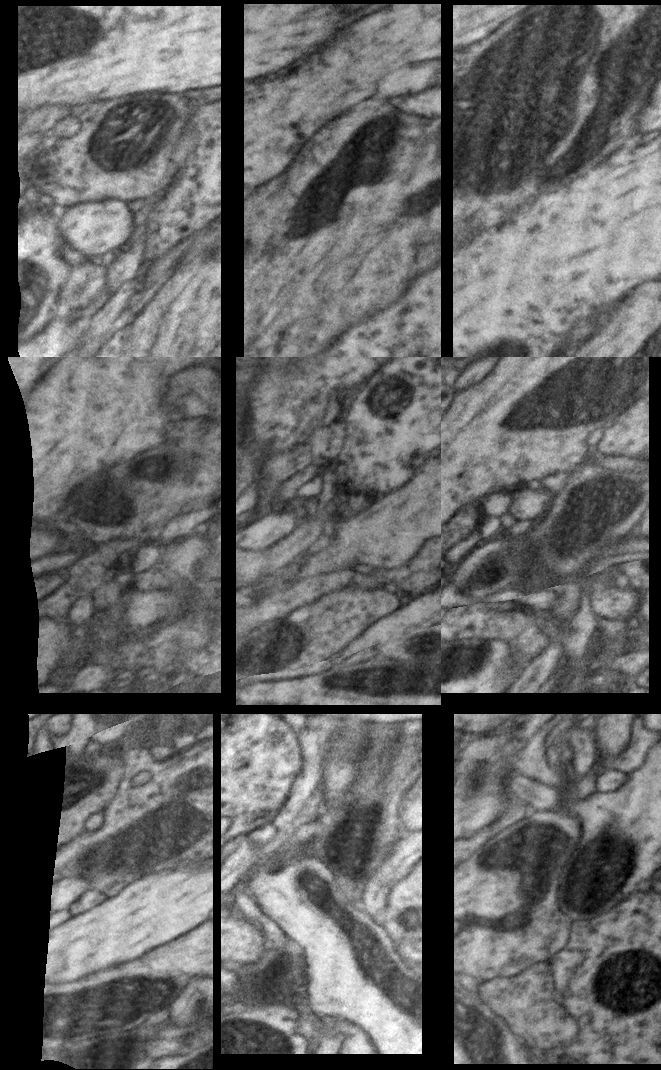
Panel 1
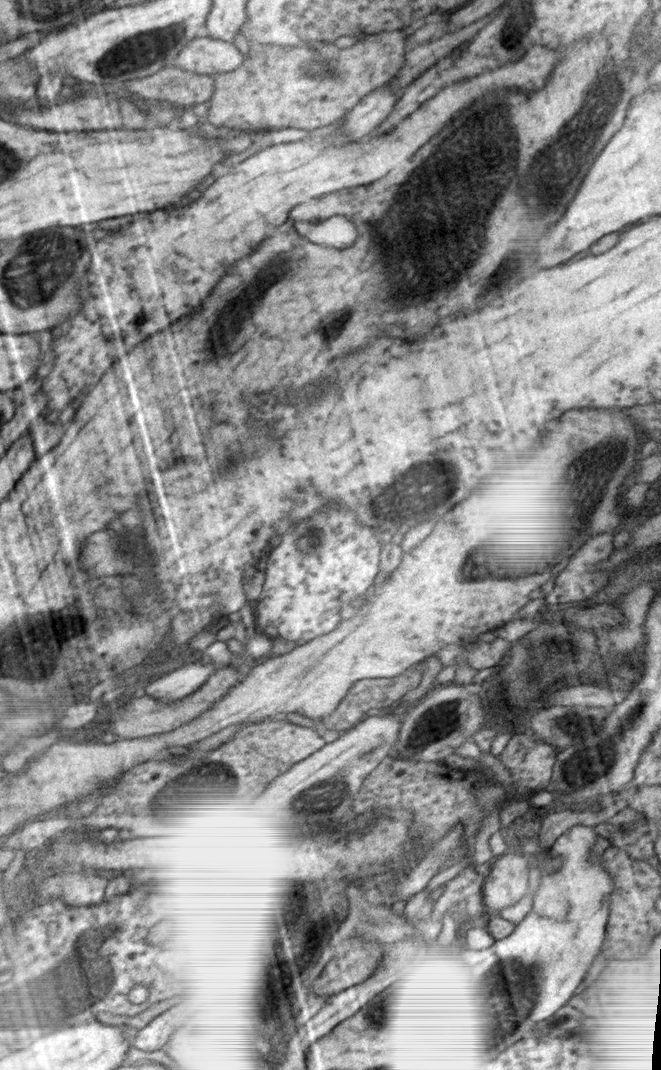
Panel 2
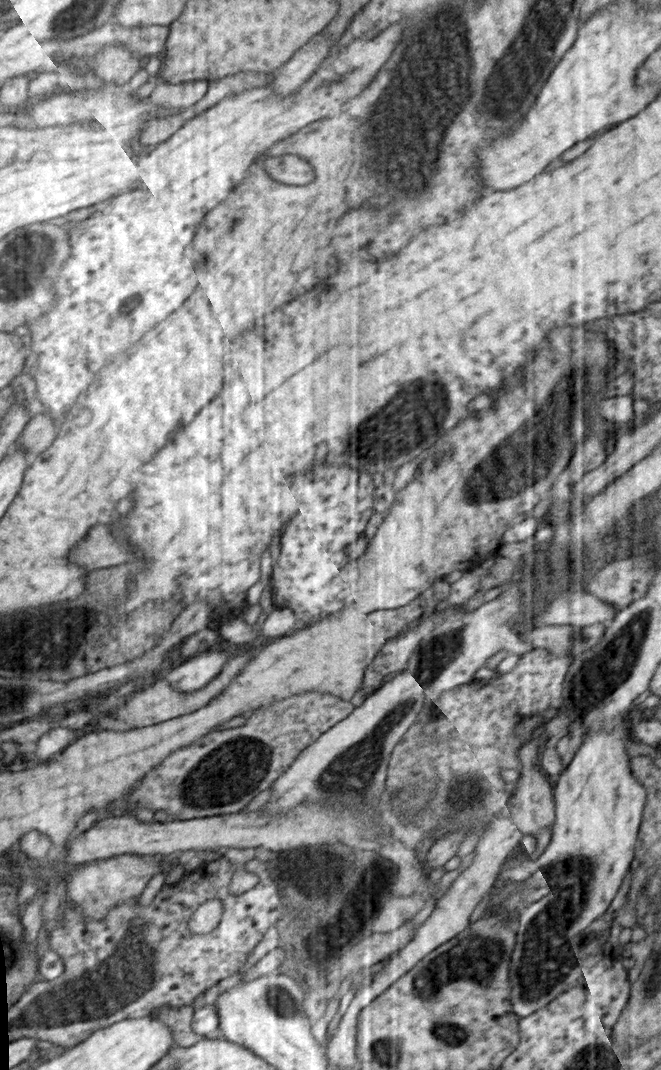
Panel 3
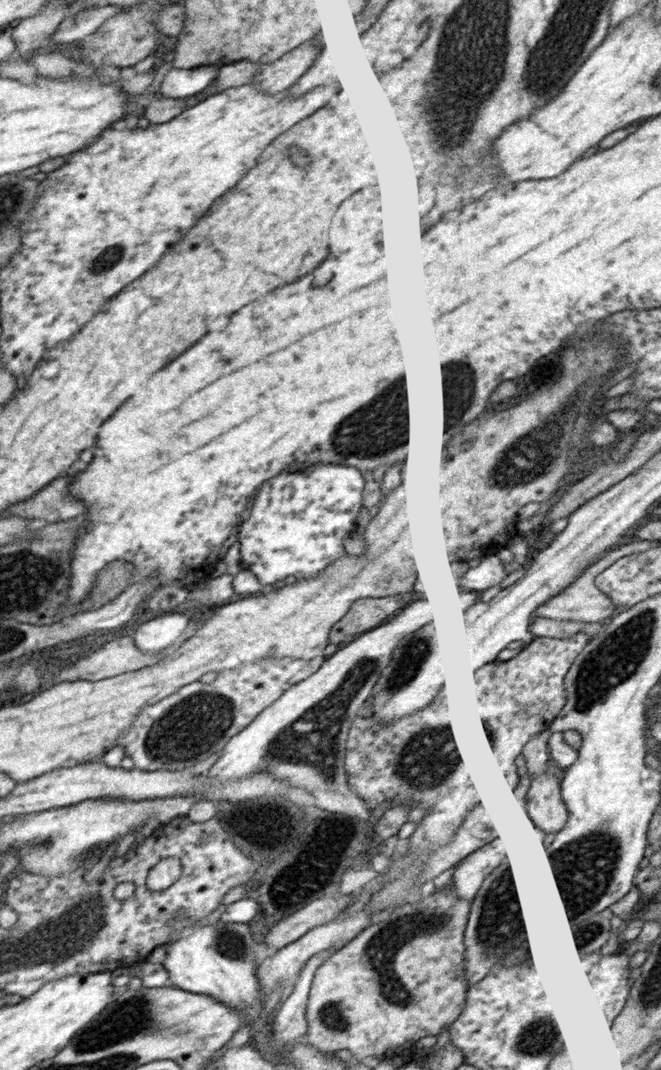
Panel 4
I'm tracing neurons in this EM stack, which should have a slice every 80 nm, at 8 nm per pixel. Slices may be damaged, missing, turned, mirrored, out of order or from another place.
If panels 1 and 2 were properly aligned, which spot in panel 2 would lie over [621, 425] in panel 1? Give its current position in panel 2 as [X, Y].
[570, 574]

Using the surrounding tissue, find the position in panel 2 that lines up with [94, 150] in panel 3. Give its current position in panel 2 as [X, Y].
[117, 163]

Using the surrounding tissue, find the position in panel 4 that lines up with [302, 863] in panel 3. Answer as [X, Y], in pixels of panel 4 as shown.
[263, 818]

